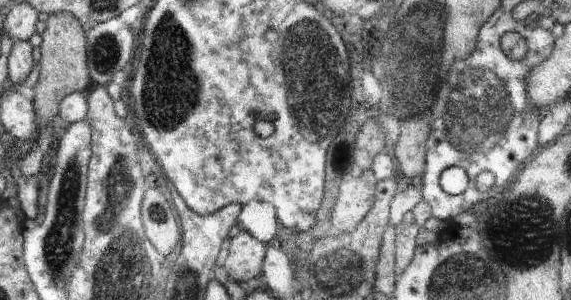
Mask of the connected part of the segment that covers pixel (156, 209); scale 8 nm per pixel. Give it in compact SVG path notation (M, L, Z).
M147 188L144 197L140 214L147 239L159 253L169 255L182 235L177 209L155 188Z

